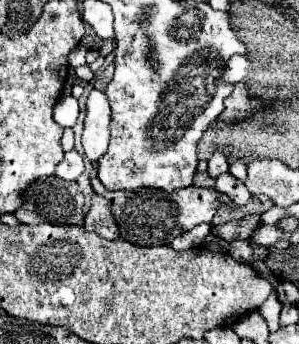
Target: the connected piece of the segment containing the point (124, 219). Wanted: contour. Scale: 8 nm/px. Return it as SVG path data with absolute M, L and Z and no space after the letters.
M188 186L176 192L160 190L136 190L136 192L104 192L112 204L112 214L120 228L120 238L136 246L160 246L170 244L182 232L194 228L200 222L212 224L214 214L224 204L216 188Z

